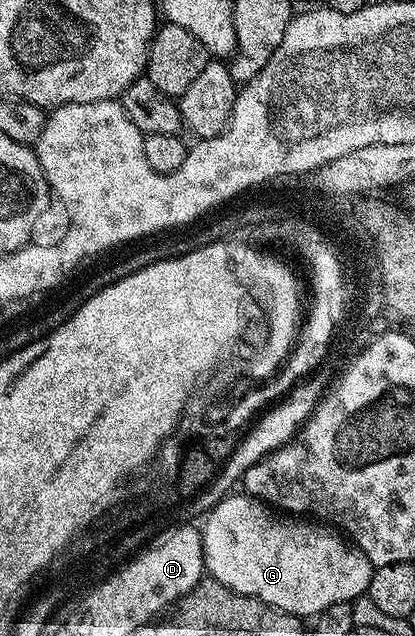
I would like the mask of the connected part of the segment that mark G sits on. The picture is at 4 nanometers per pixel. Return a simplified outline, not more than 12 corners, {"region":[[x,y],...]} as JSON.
{"region":[[233,492],[204,515],[208,577],[316,616],[374,566],[332,525]]}

